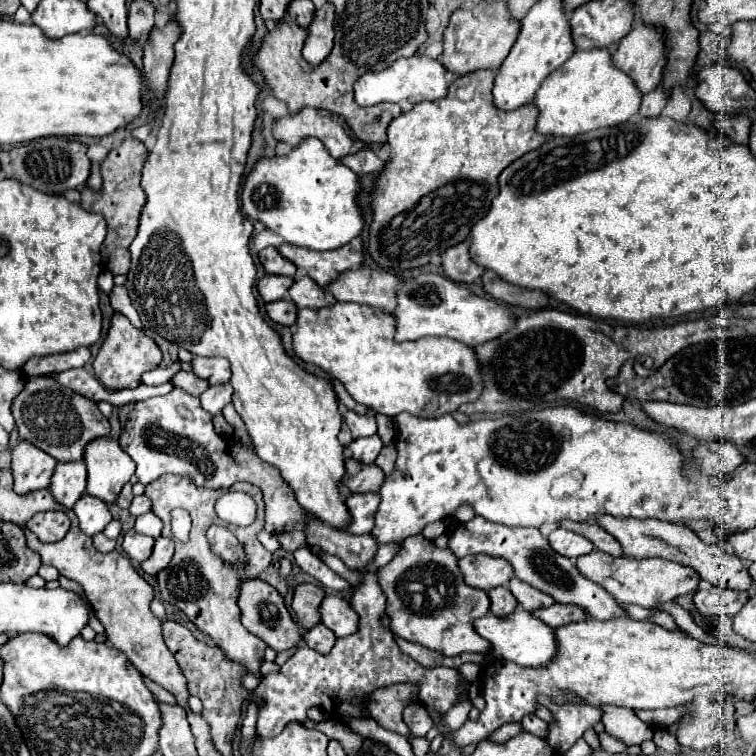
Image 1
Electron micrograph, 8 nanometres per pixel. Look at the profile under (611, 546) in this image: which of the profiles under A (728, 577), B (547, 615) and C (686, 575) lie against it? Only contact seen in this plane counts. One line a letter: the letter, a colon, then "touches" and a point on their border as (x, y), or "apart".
A: touches (612, 536)
B: apart
C: touches (608, 554)

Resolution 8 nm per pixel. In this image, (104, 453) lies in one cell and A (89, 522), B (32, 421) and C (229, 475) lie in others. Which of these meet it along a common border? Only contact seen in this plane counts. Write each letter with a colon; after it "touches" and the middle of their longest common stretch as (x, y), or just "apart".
A: touches (97, 498)
B: touches (90, 442)
C: touches (128, 455)

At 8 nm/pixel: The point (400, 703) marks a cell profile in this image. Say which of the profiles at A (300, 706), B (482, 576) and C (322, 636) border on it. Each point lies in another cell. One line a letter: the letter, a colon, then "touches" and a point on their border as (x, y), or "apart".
A: touches (388, 687)
B: apart
C: apart

